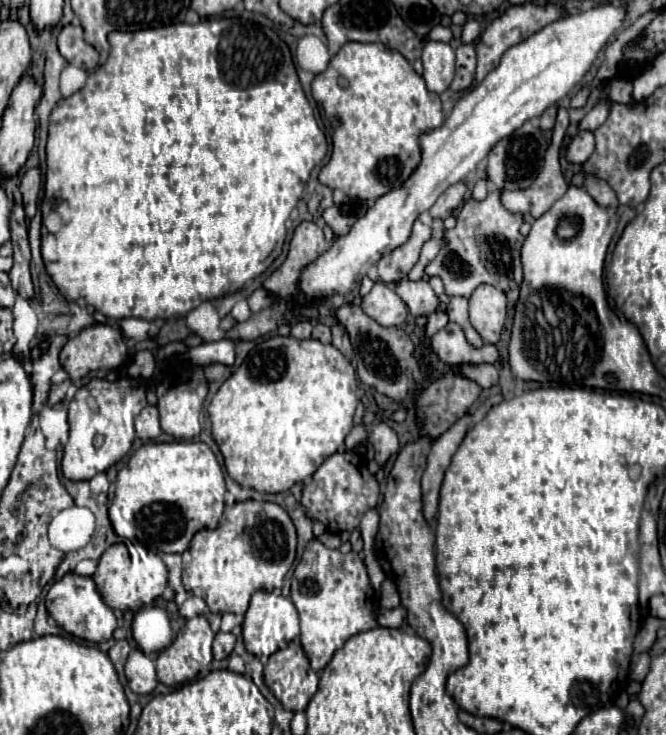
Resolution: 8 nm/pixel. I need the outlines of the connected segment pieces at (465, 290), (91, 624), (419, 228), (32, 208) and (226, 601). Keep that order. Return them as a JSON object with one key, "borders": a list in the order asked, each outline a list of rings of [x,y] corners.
{"borders":[[[[490,189],[484,201],[468,199],[458,211],[458,225],[454,229],[444,229],[444,243],[432,263],[426,265],[426,275],[438,275],[444,281],[446,295],[450,297],[470,297],[474,287],[480,283],[494,285],[500,291],[510,291],[522,283],[522,263],[520,247],[524,237],[520,235],[522,213],[510,213],[500,201],[500,189]]],[[[66,573],[60,581],[56,581],[46,595],[48,615],[70,635],[80,637],[90,643],[108,641],[116,629],[116,617],[112,609],[102,601],[96,591],[96,583],[92,577],[80,577],[76,573]]],[[[420,219],[414,223],[412,235],[410,239],[394,249],[390,255],[384,255],[378,261],[378,275],[386,285],[394,285],[400,279],[404,279],[408,275],[408,271],[416,265],[418,257],[420,257],[420,249],[422,245],[432,237],[432,229],[430,225],[424,225]]],[[[28,169],[26,175],[22,177],[22,197],[24,197],[24,211],[26,211],[26,219],[32,219],[36,213],[36,197],[38,197],[38,189],[40,189],[40,171]]],[[[250,499],[228,507],[220,527],[198,531],[190,543],[190,553],[191,562],[182,572],[185,589],[202,597],[212,613],[244,615],[254,591],[282,587],[296,559],[296,529],[280,505]]]]}

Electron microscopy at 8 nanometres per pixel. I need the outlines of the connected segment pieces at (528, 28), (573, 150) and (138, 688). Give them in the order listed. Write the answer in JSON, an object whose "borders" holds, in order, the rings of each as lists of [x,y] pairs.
{"borders":[[[[522,3],[522,5],[510,5],[498,19],[494,19],[486,29],[484,33],[478,37],[474,49],[476,49],[476,57],[478,57],[478,67],[476,67],[476,75],[474,75],[474,81],[470,85],[470,89],[474,89],[502,59],[504,51],[524,39],[528,39],[530,35],[534,35],[536,31],[540,31],[542,27],[546,27],[548,23],[554,23],[558,19],[562,19],[566,15],[566,11],[562,7],[556,7],[556,5],[534,5],[534,3]]],[[[580,131],[566,147],[566,159],[570,163],[582,165],[590,159],[592,151],[594,151],[594,135],[590,131]]],[[[136,649],[128,655],[128,661],[124,665],[124,673],[128,679],[128,687],[138,695],[148,695],[158,685],[154,661],[148,659],[140,649]]]]}

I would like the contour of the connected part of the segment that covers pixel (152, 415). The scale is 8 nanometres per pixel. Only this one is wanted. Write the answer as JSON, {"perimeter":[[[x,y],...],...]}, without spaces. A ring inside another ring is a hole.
{"perimeter":[[[146,405],[138,419],[134,419],[134,427],[136,427],[136,435],[142,439],[142,441],[148,441],[148,439],[156,439],[162,429],[160,429],[160,419],[158,419],[158,409],[154,405]]]}

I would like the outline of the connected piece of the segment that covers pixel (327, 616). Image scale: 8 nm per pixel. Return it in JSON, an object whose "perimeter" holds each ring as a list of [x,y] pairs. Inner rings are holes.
{"perimeter":[[[310,541],[292,577],[292,601],[300,613],[300,643],[314,671],[322,671],[332,655],[356,633],[374,629],[374,589],[364,559],[358,553],[340,553],[320,541]]]}

